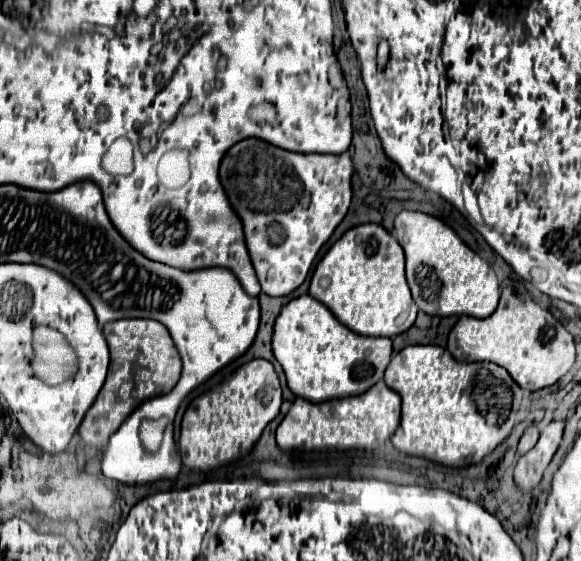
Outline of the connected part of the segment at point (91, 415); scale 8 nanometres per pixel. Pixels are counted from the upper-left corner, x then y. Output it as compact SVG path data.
M114 320L104 324L104 336L112 356L108 378L78 428L80 438L96 448L106 446L108 438L144 400L168 394L176 386L182 372L182 362L168 328L156 320Z

